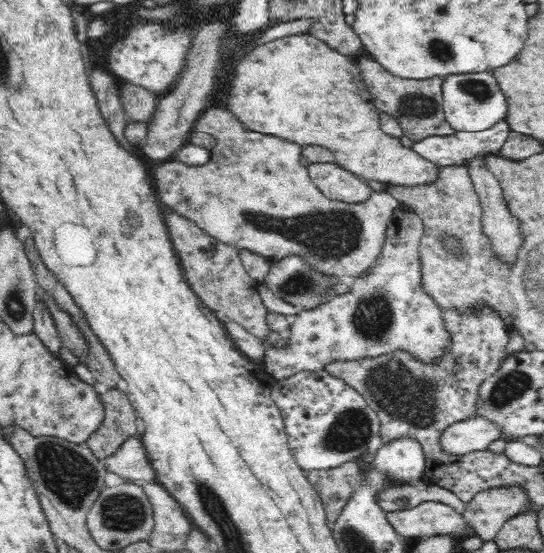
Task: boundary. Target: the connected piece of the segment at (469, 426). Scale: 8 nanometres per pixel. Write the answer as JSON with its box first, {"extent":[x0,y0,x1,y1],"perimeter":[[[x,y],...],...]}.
{"extent":[440,417,500,455],"perimeter":[[[472,417],[449,425],[442,432],[440,445],[450,455],[466,455],[486,450],[490,442],[499,439],[500,434],[493,421]]]}

